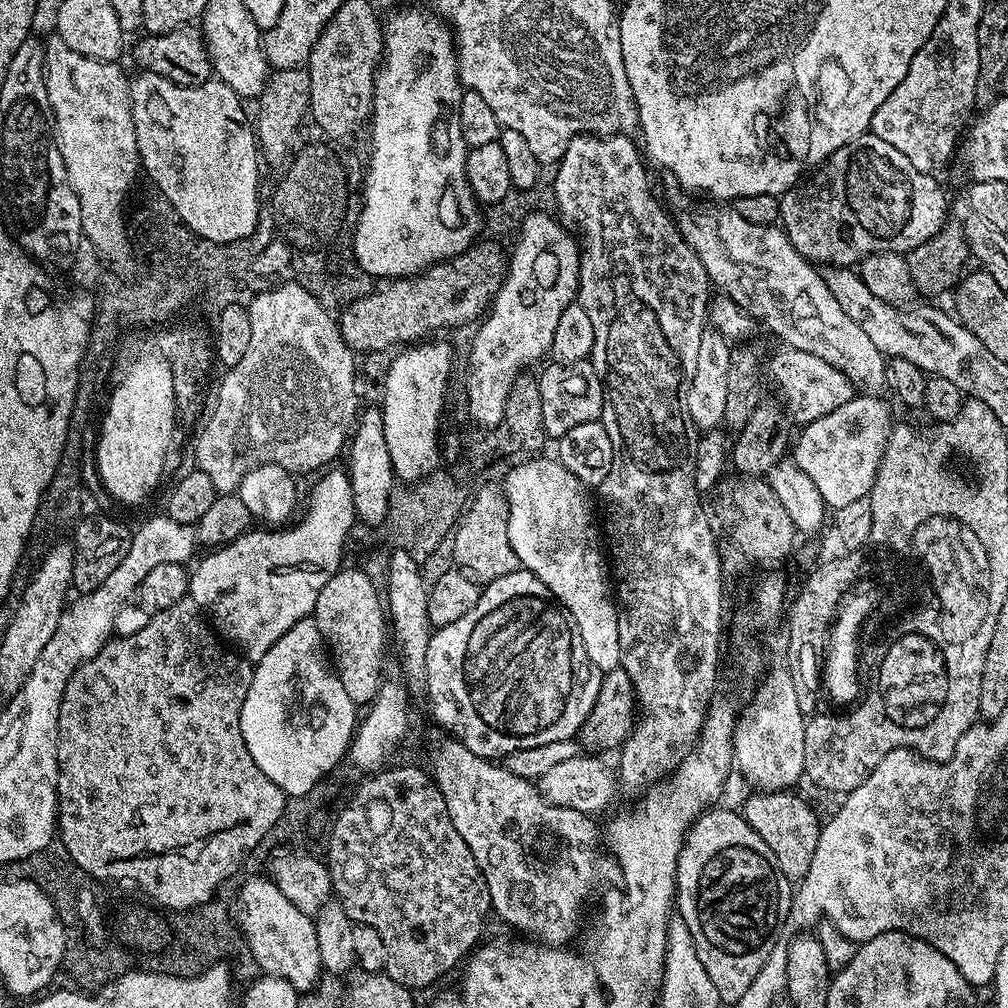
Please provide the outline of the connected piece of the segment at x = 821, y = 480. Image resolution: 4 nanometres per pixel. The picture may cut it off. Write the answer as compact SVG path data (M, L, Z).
M876 394L853 395L852 400L838 406L838 410L830 410L830 414L799 429L794 463L814 482L829 509L864 500L872 491L894 425L894 418L880 399Z

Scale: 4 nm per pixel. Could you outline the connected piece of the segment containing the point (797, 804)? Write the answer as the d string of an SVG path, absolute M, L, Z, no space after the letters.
M761 791L752 792L753 796L748 796L744 800L742 815L746 823L753 828L758 835L762 837L762 842L770 846L774 853L774 858L778 858L778 870L786 874L786 878L793 882L799 882L804 879L806 870L810 870L810 861L814 859L814 849L818 846L818 834L822 827L821 817L816 817L815 812L806 801L798 796L791 796L791 791Z

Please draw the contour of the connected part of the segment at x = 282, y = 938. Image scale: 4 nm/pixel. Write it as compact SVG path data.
M264 876L250 877L237 890L234 923L240 929L247 951L252 951L261 973L282 978L290 982L297 993L307 994L316 987L322 976L316 921L302 914L302 910L298 910L298 906L294 906L282 890L278 890L275 880Z

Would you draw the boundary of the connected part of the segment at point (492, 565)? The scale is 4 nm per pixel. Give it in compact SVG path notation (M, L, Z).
M499 483L484 484L476 493L471 493L451 537L452 556L455 567L465 571L480 582L497 580L521 567L514 546L510 546L508 503Z

